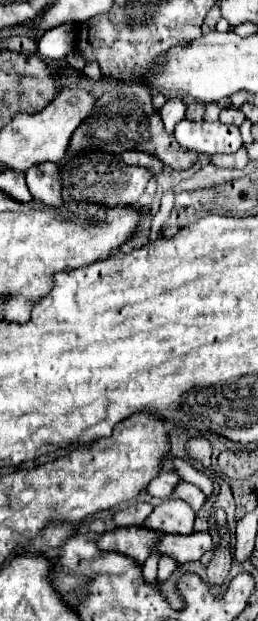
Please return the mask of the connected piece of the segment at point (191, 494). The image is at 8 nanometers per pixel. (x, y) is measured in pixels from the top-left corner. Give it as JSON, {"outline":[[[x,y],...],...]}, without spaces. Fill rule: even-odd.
{"outline":[[[178,482],[176,488],[174,488],[174,492],[172,492],[172,496],[174,496],[174,498],[182,498],[182,500],[188,502],[196,512],[200,510],[200,506],[202,506],[204,500],[206,500],[204,492],[202,492],[198,486],[190,484],[190,482]]]}

